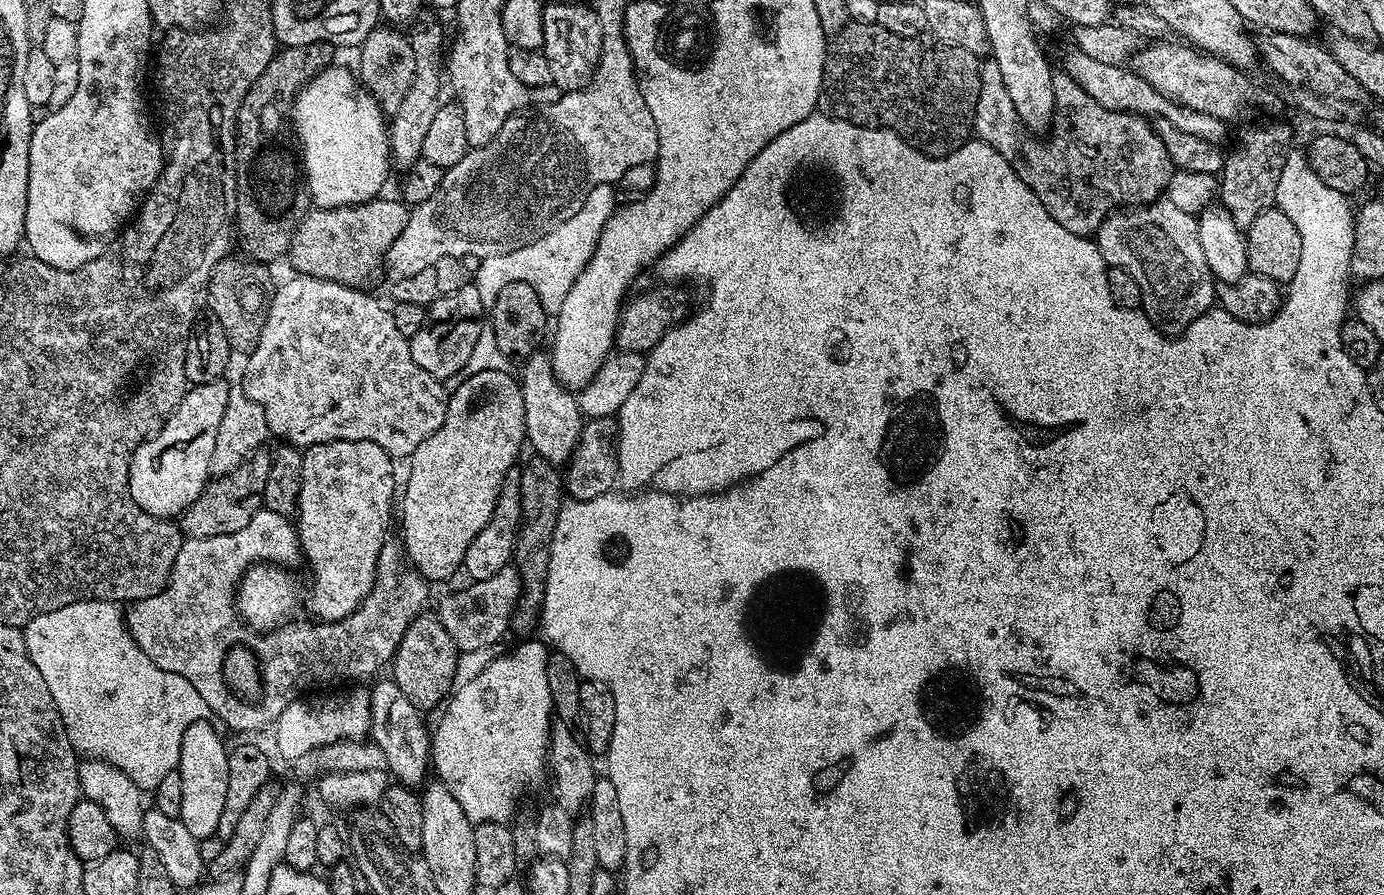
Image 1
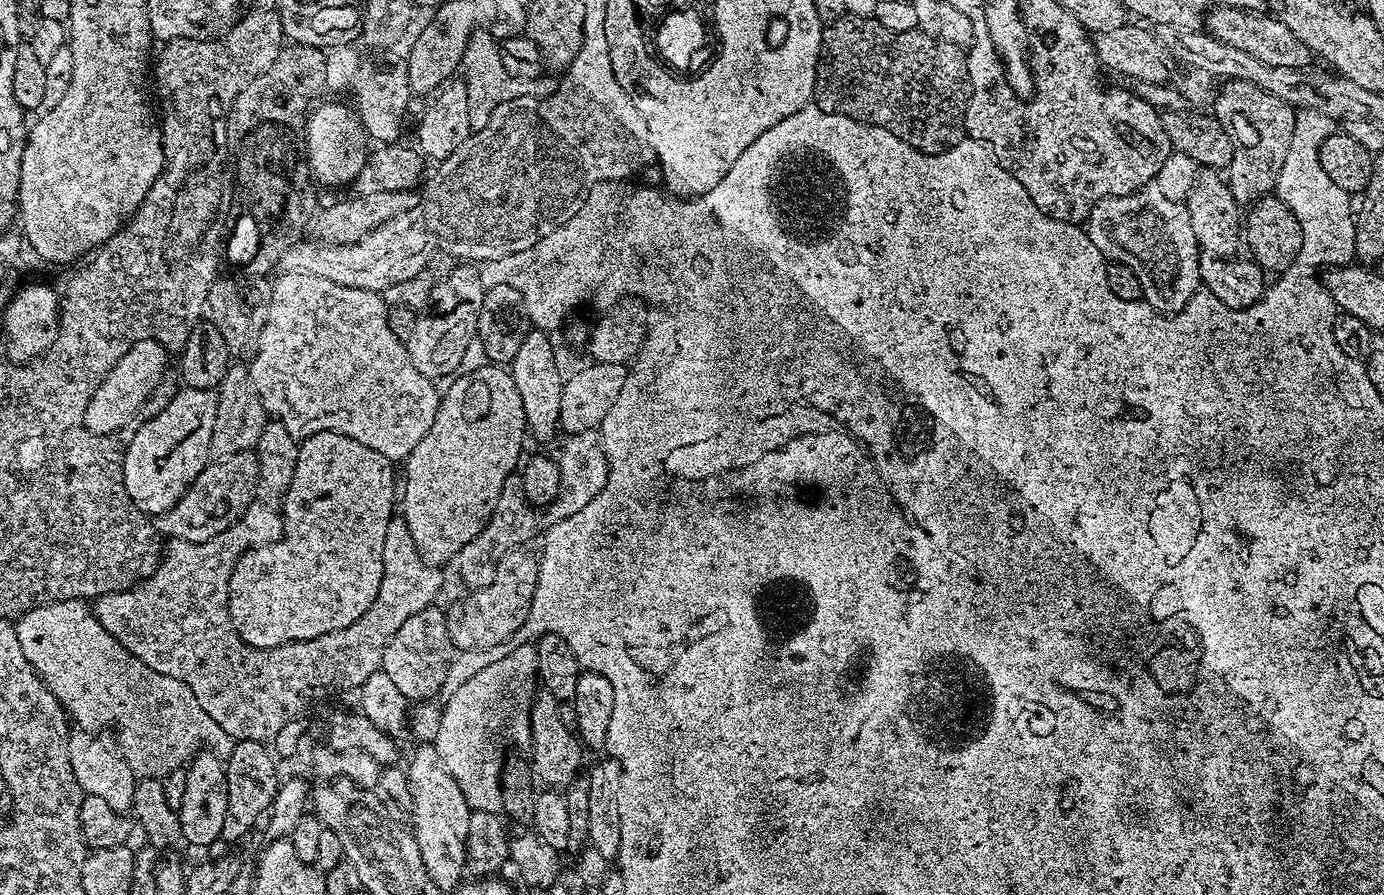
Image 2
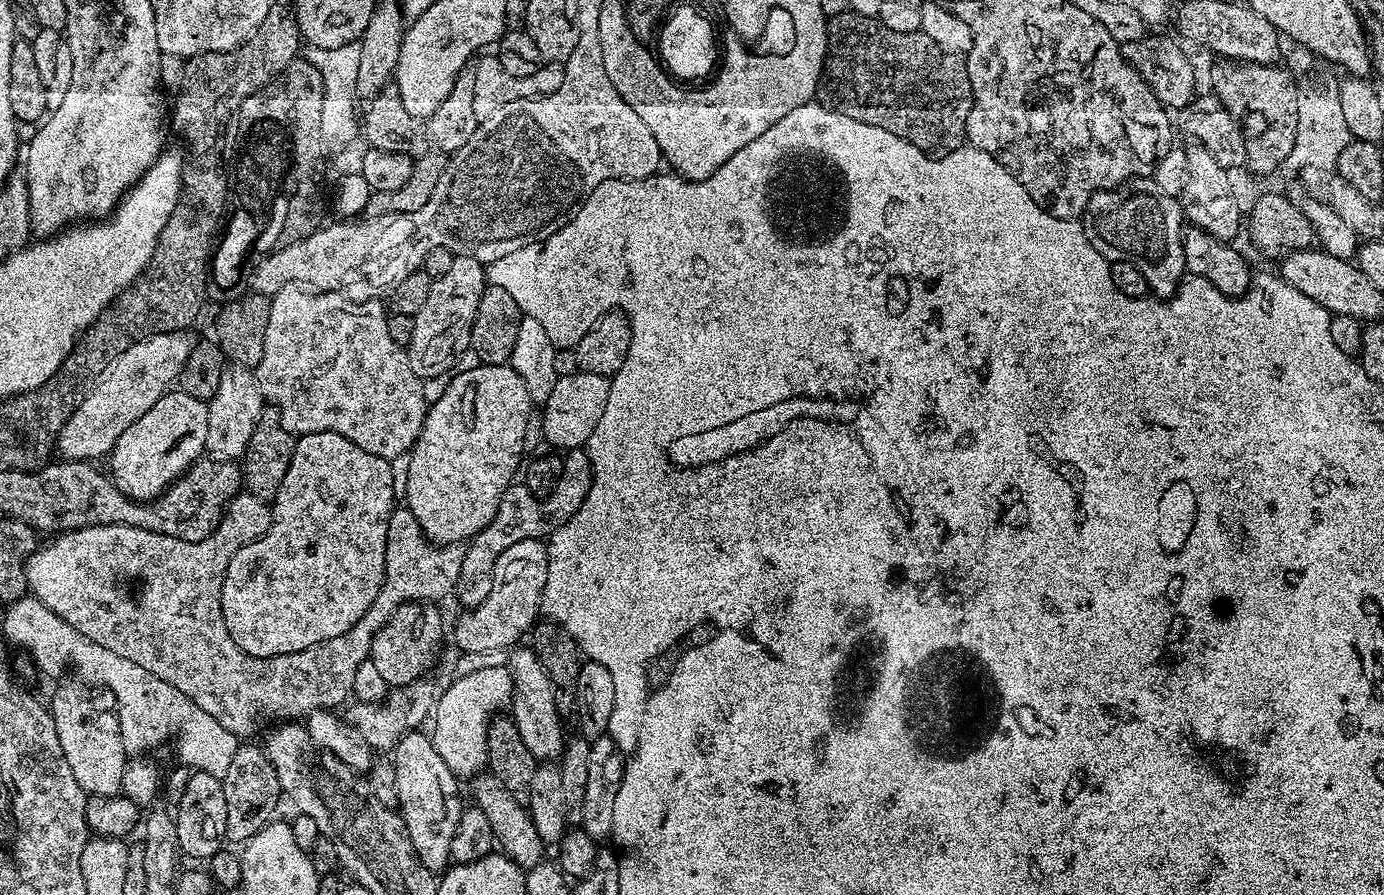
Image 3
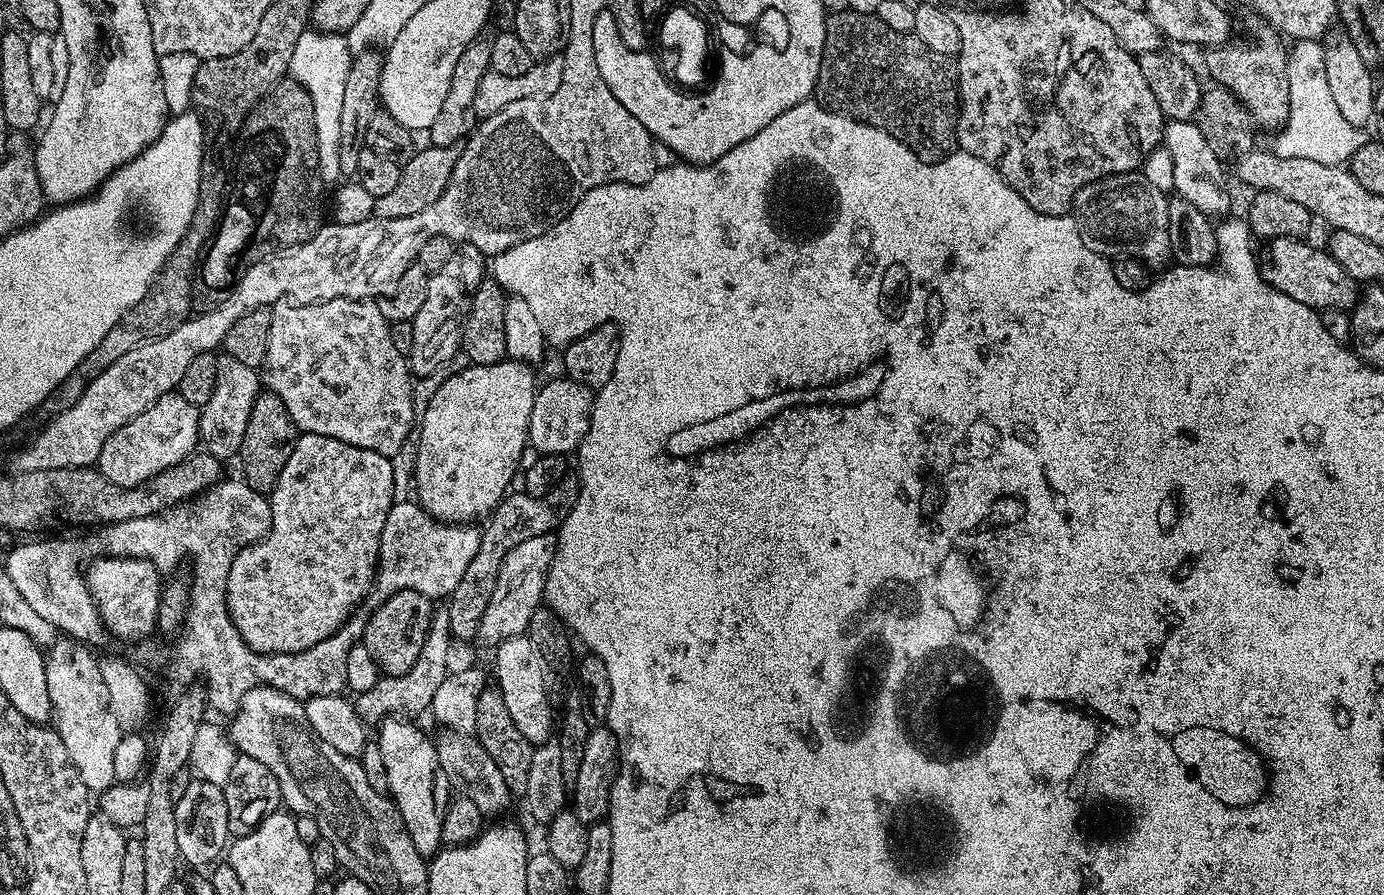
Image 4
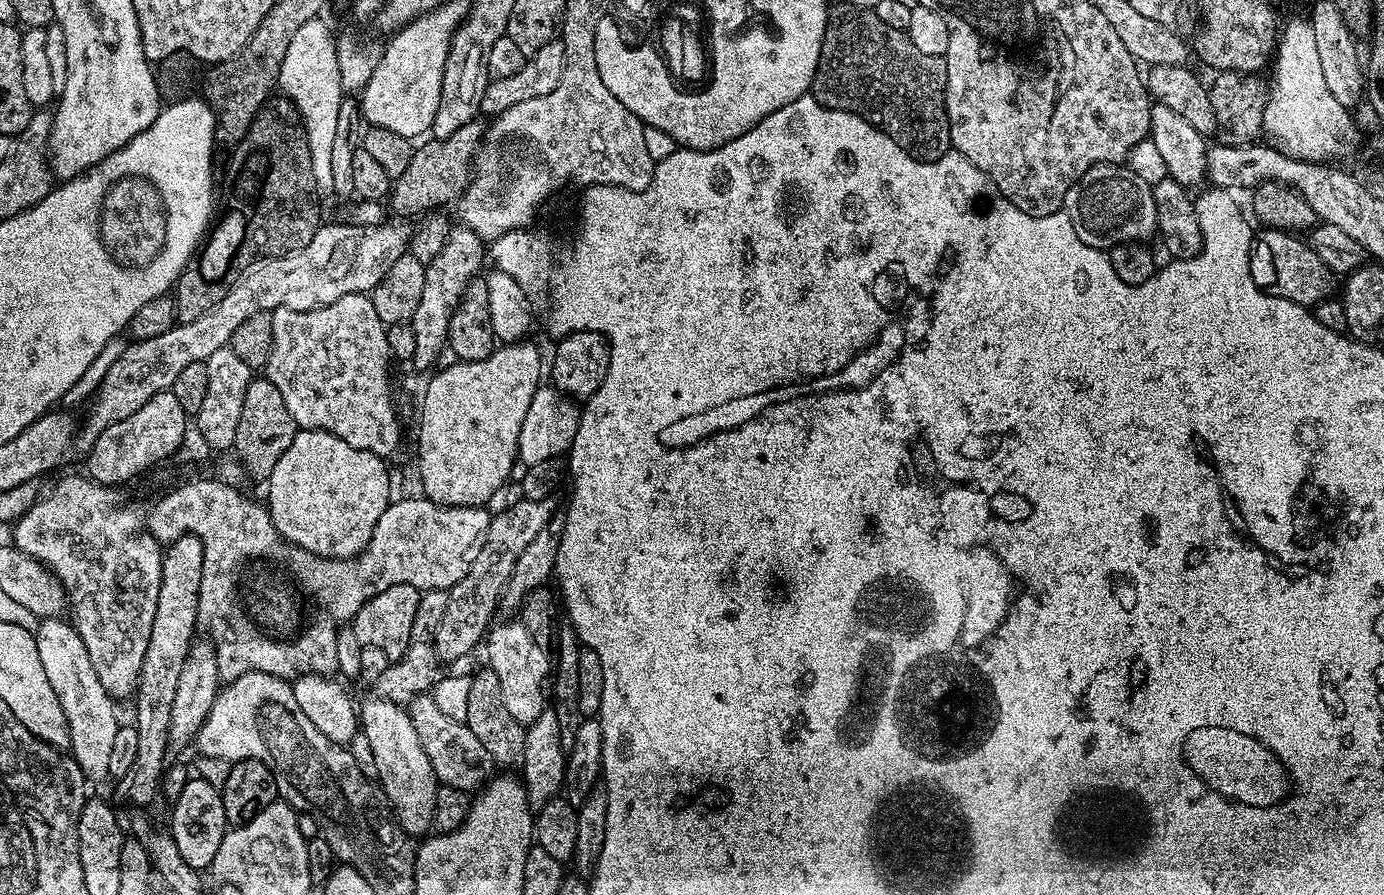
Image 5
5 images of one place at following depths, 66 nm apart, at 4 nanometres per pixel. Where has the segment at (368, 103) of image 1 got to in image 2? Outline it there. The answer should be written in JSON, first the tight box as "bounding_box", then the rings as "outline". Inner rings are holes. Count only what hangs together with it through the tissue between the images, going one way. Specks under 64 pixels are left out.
{"bounding_box":[308,103,366,185],"outline":[[[317,103],[308,118],[308,165],[321,185],[348,184],[363,168],[365,171],[366,133],[359,115],[351,107],[324,103]]]}

